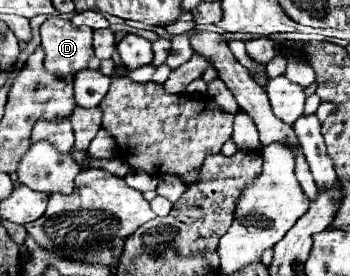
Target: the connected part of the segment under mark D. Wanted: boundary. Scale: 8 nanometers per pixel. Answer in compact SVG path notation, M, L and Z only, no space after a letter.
M54 17L42 23L40 37L46 53L44 67L58 77L76 75L94 57L92 31L88 27L72 27L70 21Z

